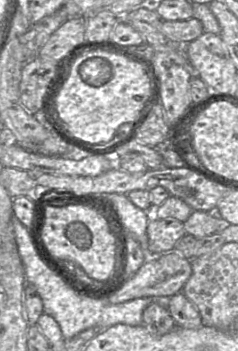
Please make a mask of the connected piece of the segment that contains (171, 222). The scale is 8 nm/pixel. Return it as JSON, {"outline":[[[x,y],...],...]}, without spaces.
{"outline":[[[174,218],[153,219],[147,226],[149,254],[163,254],[175,250],[175,244],[186,235],[184,222]]]}

